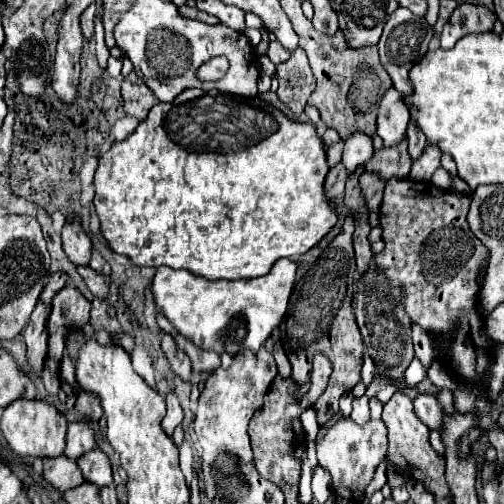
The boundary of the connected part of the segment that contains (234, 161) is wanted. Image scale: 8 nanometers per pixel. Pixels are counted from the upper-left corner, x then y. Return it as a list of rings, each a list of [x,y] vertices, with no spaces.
[[[185,89],[183,93],[177,95],[177,99],[175,99],[173,103],[157,103],[157,105],[149,111],[147,119],[139,123],[139,127],[135,129],[135,133],[131,133],[125,141],[113,143],[113,147],[111,147],[107,153],[103,153],[103,155],[99,157],[99,167],[97,167],[95,181],[93,181],[93,185],[95,185],[95,209],[97,209],[97,215],[99,215],[99,221],[101,221],[101,233],[103,233],[103,237],[109,241],[111,249],[117,251],[117,253],[129,255],[129,259],[131,259],[135,265],[139,265],[139,267],[143,267],[143,265],[147,265],[147,267],[167,265],[167,267],[171,267],[171,269],[187,269],[187,271],[191,271],[191,273],[195,273],[195,275],[201,275],[201,277],[205,277],[205,279],[211,279],[211,281],[215,281],[215,279],[249,279],[249,277],[261,277],[261,275],[265,275],[265,273],[271,269],[271,265],[273,265],[277,259],[281,259],[281,257],[303,255],[305,251],[309,251],[311,247],[315,247],[315,245],[335,227],[335,223],[337,223],[337,209],[329,203],[329,199],[327,199],[325,193],[323,193],[323,183],[325,183],[327,167],[329,167],[329,165],[327,165],[327,153],[325,153],[325,149],[323,149],[323,139],[317,135],[317,131],[315,131],[315,127],[313,127],[311,123],[297,123],[297,121],[291,121],[283,111],[279,111],[279,109],[273,107],[271,103],[263,101],[261,97],[251,97],[251,99],[247,99],[247,97],[239,97],[239,95],[231,95],[231,93],[221,93],[221,91],[217,91],[217,89],[213,89],[213,91]]]

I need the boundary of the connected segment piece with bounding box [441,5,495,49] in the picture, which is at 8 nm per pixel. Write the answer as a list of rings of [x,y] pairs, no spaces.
[[[461,5],[459,9],[453,11],[449,23],[445,25],[441,33],[441,47],[451,49],[455,43],[465,37],[467,33],[483,33],[491,31],[495,23],[495,13],[489,11],[487,7],[477,7],[477,5]]]

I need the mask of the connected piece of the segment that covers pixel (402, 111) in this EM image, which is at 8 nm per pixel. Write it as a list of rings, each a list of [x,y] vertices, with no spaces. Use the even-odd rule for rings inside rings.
[[[387,89],[379,103],[379,115],[377,115],[377,133],[383,139],[385,145],[397,145],[407,131],[411,115],[407,111],[407,105],[403,103],[403,95],[397,89]]]

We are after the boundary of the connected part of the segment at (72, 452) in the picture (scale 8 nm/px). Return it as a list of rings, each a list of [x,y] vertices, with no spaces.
[[[87,421],[69,423],[65,457],[79,459],[79,455],[83,455],[83,453],[87,453],[91,449],[95,449],[95,433],[93,433],[91,423],[87,423]]]

